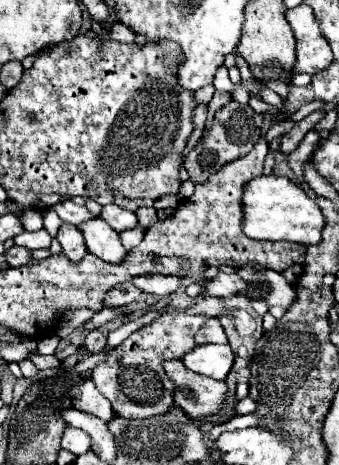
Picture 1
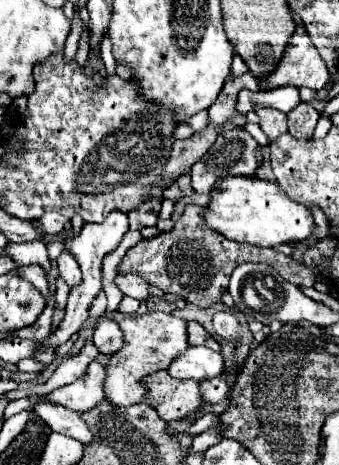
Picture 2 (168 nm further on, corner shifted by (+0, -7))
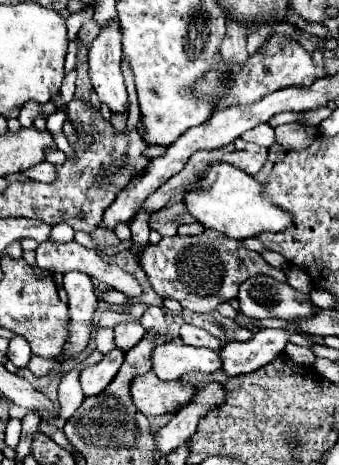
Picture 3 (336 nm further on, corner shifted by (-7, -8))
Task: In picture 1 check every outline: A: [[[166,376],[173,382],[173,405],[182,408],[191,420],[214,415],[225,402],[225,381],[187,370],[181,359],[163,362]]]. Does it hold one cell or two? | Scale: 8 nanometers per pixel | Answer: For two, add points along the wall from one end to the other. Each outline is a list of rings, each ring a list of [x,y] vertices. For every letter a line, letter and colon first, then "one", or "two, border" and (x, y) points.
A: one

